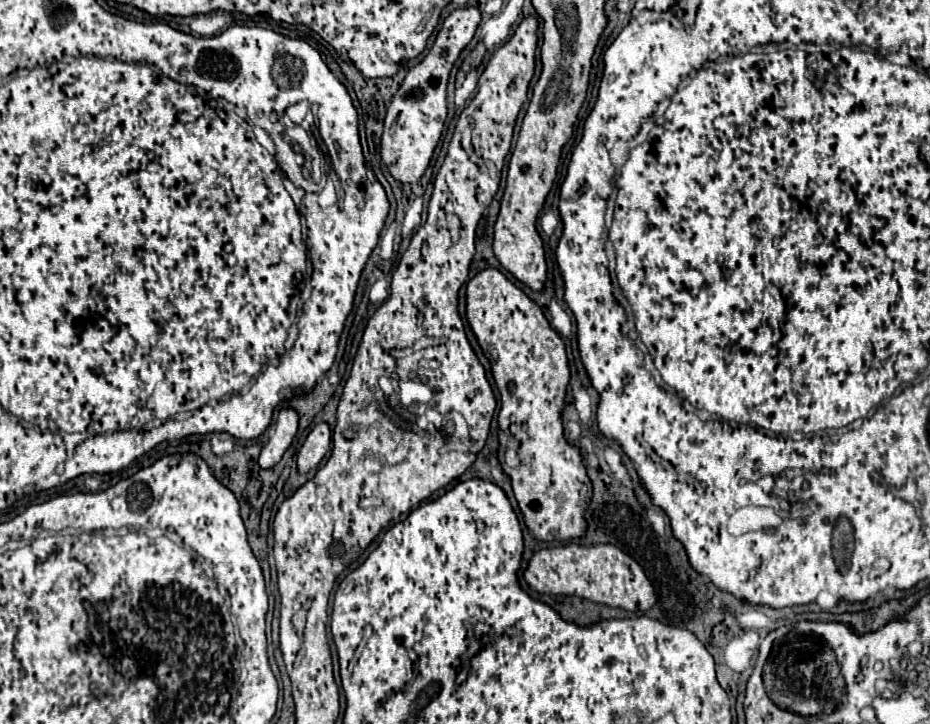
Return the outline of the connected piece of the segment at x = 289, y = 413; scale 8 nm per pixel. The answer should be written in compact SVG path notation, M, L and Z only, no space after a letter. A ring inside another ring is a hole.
M282 408L276 418L274 432L260 452L260 458L258 458L260 468L272 468L274 464L280 462L282 454L292 444L296 430L298 430L298 412L294 408Z

